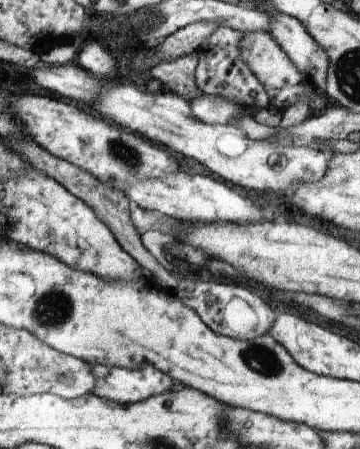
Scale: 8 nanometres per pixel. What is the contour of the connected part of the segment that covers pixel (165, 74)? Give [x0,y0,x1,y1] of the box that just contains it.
[148,51,201,102]

